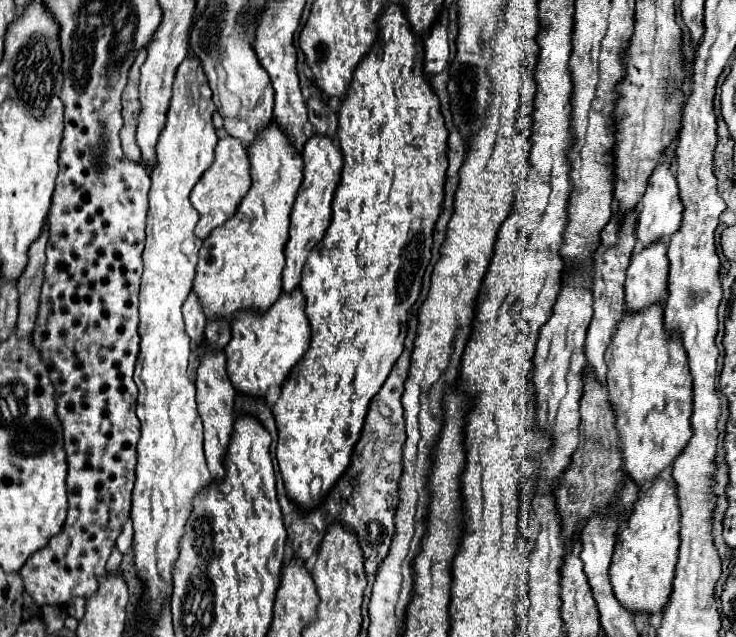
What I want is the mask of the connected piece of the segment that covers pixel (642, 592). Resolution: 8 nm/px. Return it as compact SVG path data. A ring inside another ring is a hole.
M661 477L651 485L651 489L637 499L633 513L627 521L627 529L619 533L615 551L611 557L609 579L615 599L631 613L657 615L663 613L667 599L671 597L671 587L675 579L677 551L679 551L679 523L681 513L677 505L677 493L673 481L663 481Z

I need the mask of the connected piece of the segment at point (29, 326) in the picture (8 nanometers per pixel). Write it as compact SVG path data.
M45 223L41 237L37 239L35 245L29 247L27 251L27 267L23 275L19 277L19 337L25 337L33 331L35 325L35 315L37 315L37 305L39 305L39 291L43 285L43 263L45 263L45 247L49 239L49 223Z

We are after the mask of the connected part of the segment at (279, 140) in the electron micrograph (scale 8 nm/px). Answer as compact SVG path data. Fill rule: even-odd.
M273 119L271 127L251 143L251 187L239 203L235 215L217 227L199 251L193 291L199 295L209 319L231 319L237 309L255 307L265 311L281 295L281 275L285 267L285 243L289 239L289 215L297 189L303 181L303 155L287 133Z

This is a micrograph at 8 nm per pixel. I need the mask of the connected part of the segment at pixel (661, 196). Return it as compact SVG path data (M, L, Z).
M661 163L651 179L649 179L649 185L647 185L647 191L641 199L641 205L637 209L637 239L649 247L651 243L657 243L657 241L667 241L671 239L671 235L679 229L679 223L681 223L681 213L683 213L683 205L679 201L679 191L677 191L677 181L675 177L671 175L669 171L669 165L667 163Z

